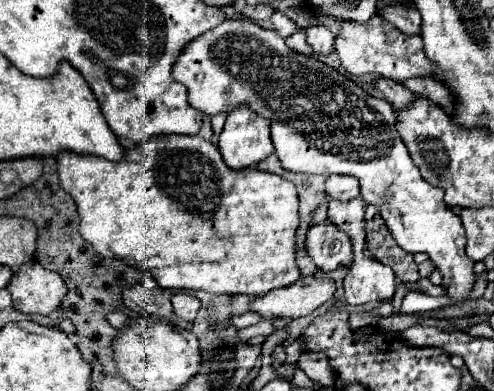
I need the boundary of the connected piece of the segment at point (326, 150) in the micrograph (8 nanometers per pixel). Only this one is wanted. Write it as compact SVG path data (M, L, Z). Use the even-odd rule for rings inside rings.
M224 20L216 30L208 30L206 34L190 40L176 56L172 78L188 88L188 102L204 114L212 116L218 112L230 112L246 104L256 114L268 118L276 156L286 170L324 176L350 174L358 178L362 198L378 208L398 246L408 252L426 252L430 262L442 272L444 296L450 298L452 306L460 306L470 300L470 292L476 282L476 262L468 260L464 252L464 226L446 206L444 192L428 184L412 164L404 142L394 128L396 114L392 104L372 98L358 84L316 58L302 56L292 50L288 52L288 46L274 30L264 30L250 20Z

